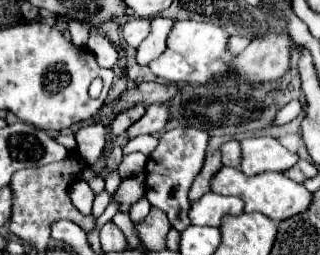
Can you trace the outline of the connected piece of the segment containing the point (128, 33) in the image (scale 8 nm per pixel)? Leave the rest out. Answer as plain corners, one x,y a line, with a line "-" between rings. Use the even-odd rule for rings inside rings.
135,18
135,20
131,20
131,22
127,22
127,24
123,26
123,40
125,40
129,46
137,48
137,46
149,36
149,32
151,32
151,20

